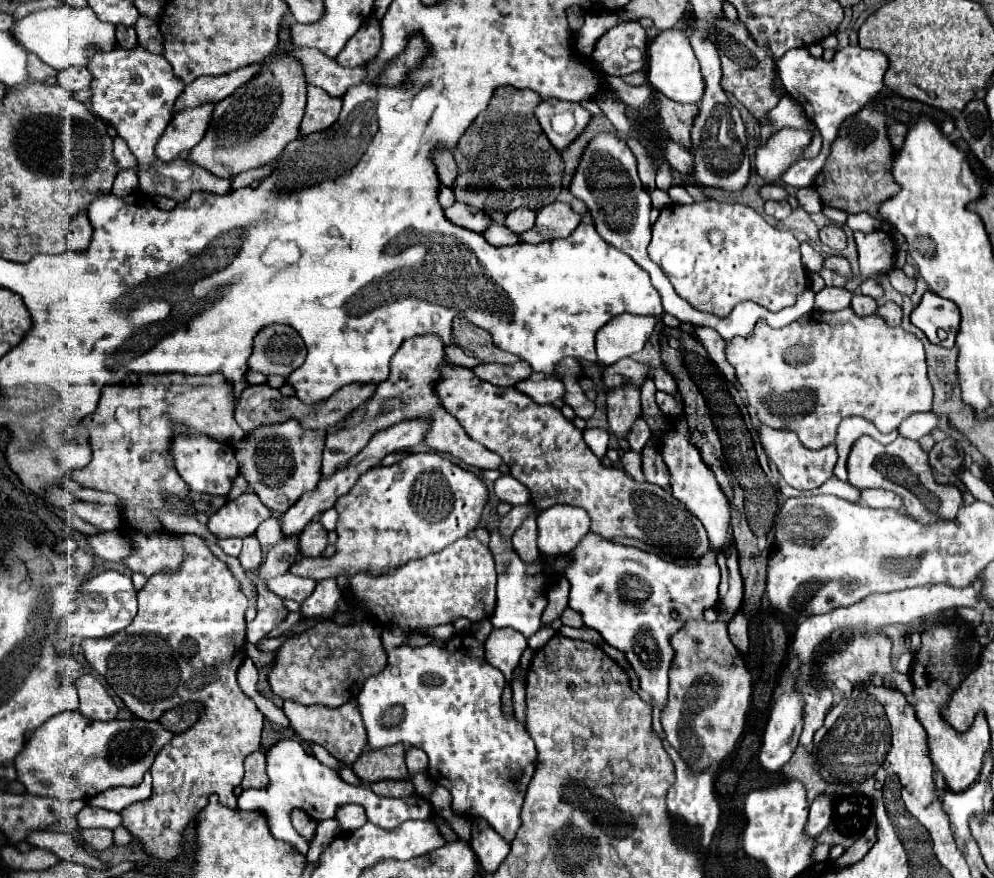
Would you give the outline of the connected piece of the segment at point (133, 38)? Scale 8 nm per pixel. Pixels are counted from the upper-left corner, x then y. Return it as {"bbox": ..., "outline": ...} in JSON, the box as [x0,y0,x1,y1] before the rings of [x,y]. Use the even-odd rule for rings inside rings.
{"bbox":[117,26,137,48],"outline":[[[117,26],[117,44],[121,48],[135,48],[137,46],[137,34],[133,26]]]}

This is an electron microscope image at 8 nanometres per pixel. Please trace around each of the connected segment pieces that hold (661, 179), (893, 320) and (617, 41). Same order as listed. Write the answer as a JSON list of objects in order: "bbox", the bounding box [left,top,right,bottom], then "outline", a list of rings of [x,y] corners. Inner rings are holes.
[{"bbox":[657,162,673,190],"outline":[[[663,162],[663,164],[659,166],[659,172],[657,172],[657,188],[661,188],[661,190],[669,190],[669,186],[671,186],[671,178],[673,178],[673,172],[671,172],[669,164]]]},{"bbox":[877,302,903,326],"outline":[[[887,302],[887,304],[883,304],[883,306],[877,310],[877,314],[883,316],[885,322],[891,324],[891,326],[899,326],[899,324],[901,324],[901,318],[903,318],[903,314],[901,314],[901,306],[897,306],[895,302]]]},{"bbox":[589,22,647,76],"outline":[[[621,22],[613,26],[609,32],[605,32],[605,36],[601,36],[601,40],[597,40],[589,58],[605,76],[625,76],[639,72],[645,60],[629,62],[623,54],[627,48],[639,48],[641,52],[647,48],[647,36],[639,22]]]}]

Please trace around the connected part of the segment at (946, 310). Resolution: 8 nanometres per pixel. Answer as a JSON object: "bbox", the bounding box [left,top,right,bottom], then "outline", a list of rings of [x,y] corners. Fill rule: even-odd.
{"bbox":[911,290,959,348],"outline":[[[927,290],[921,298],[921,304],[913,310],[911,322],[917,328],[921,328],[933,344],[951,348],[959,332],[959,308],[951,300],[941,298],[935,292]],[[941,328],[947,332],[945,340],[939,338]]]}

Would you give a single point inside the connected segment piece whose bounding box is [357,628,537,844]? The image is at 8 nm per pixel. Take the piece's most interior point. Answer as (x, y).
(446, 700)

